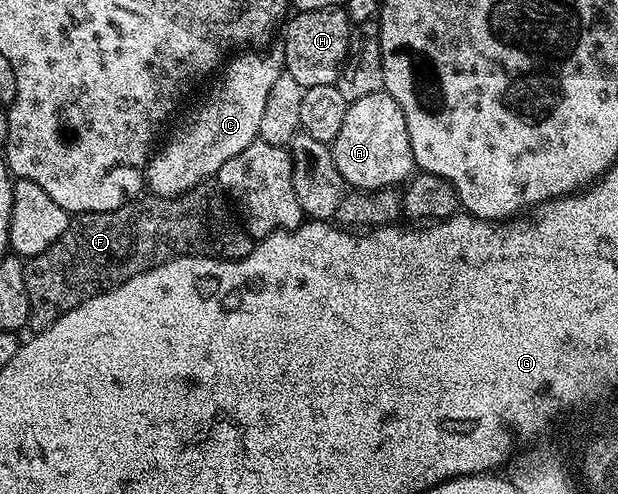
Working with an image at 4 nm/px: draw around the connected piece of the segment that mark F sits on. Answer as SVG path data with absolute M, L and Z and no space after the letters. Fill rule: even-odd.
M204 181L200 183L198 187L190 187L190 189L182 191L179 195L160 197L158 195L148 194L146 196L147 199L143 198L144 197L139 197L130 203L122 203L120 207L112 211L86 211L84 215L75 215L74 218L68 222L65 233L61 233L61 237L57 237L57 241L53 241L53 245L49 245L49 249L45 249L45 253L37 253L36 255L30 256L30 258L24 262L25 293L29 293L29 309L31 310L29 327L32 332L38 333L44 331L46 327L56 323L65 313L69 313L69 309L81 305L89 297L99 295L102 291L113 289L117 285L129 281L129 277L137 277L137 273L148 271L151 267L166 263L169 259L174 259L180 255L205 255L212 259L221 260L244 259L252 249L252 236L247 234L247 228L244 227L242 222L237 218L232 204L228 202L222 190L220 190L214 182Z

